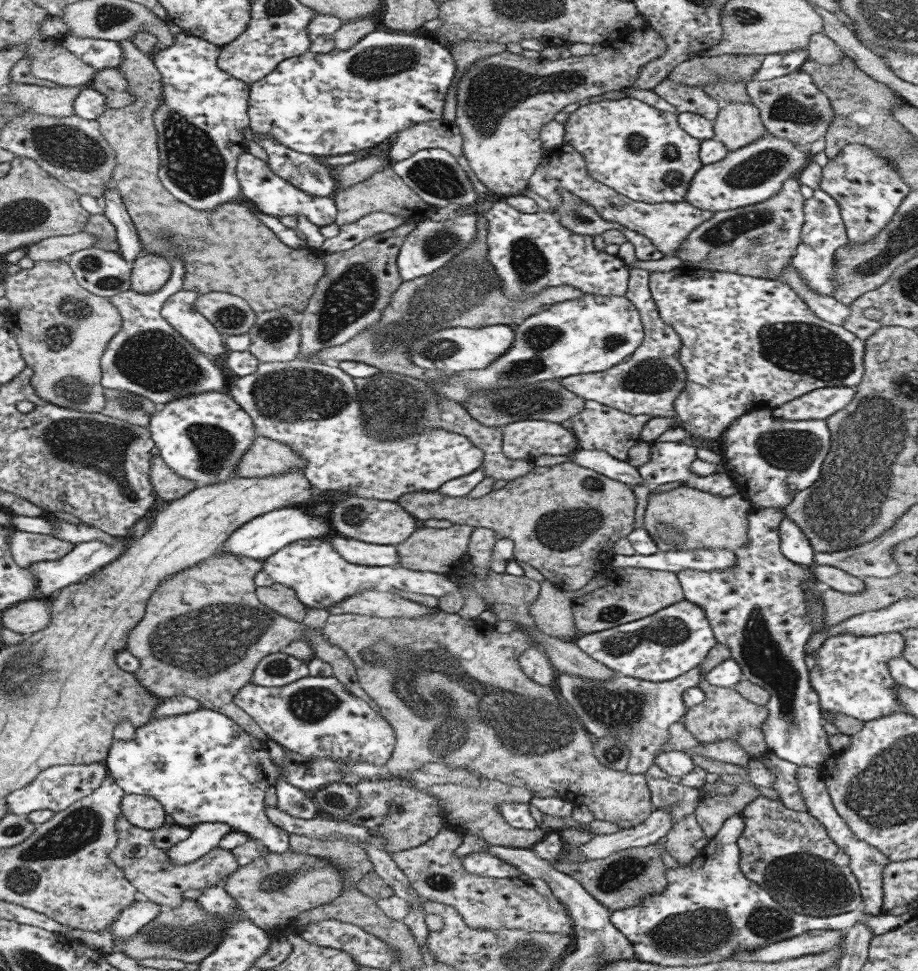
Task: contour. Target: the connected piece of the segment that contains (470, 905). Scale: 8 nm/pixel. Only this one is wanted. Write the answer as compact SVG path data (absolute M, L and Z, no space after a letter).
M446 826L434 839L417 848L394 852L391 857L420 897L452 906L470 928L521 928L522 931L533 933L558 932L564 936L573 935L573 920L567 908L553 894L544 896L518 877L488 878L466 872L462 868L463 857L456 856L463 837L461 832Z

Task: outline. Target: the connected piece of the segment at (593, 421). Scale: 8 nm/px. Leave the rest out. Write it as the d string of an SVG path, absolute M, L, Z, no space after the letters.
M594 400L584 402L585 407L576 416L572 416L572 432L577 438L580 449L602 450L613 458L622 462L628 462L628 450L641 440L641 432L644 425L651 419L649 414L628 414L616 408L610 408L599 404Z

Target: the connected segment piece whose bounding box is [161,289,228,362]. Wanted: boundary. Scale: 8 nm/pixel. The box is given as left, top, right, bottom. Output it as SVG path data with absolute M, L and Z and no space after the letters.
M179 290L164 301L161 315L196 351L218 362L222 354L228 354L224 336L195 309L198 297L197 292Z

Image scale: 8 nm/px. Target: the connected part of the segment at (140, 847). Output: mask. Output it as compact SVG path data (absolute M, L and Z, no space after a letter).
M123 815L116 820L115 830L118 844L110 857L128 882L136 887L138 895L155 902L161 907L161 912L180 906L184 900L183 892L194 888L214 887L240 868L232 851L224 851L224 848L218 847L197 858L196 862L174 866L170 864L171 858L167 852L154 846L152 831L133 826Z

